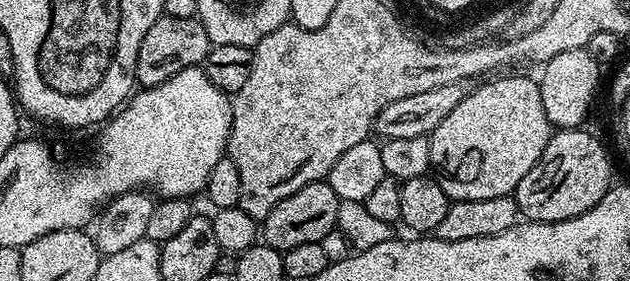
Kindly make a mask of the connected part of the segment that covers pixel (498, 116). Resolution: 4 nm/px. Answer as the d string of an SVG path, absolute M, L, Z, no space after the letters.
M498 78L495 82L475 85L467 98L460 100L441 124L429 135L430 164L440 188L451 200L492 200L492 196L511 196L520 180L532 172L546 145L550 143L552 127L540 100L537 81L530 78Z

